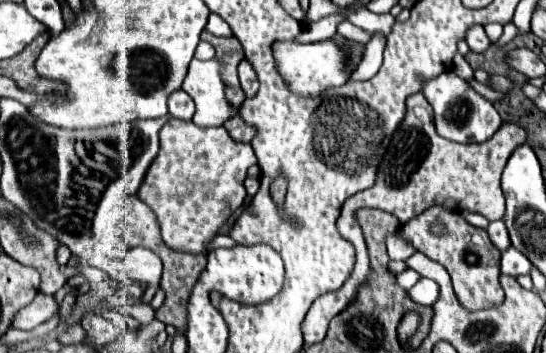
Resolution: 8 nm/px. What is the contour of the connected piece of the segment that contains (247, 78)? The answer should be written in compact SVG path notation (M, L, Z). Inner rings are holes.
M243 60L239 64L239 80L241 80L241 86L245 90L245 96L253 98L257 94L257 90L259 90L259 80L257 80L257 74L255 74L249 60Z

